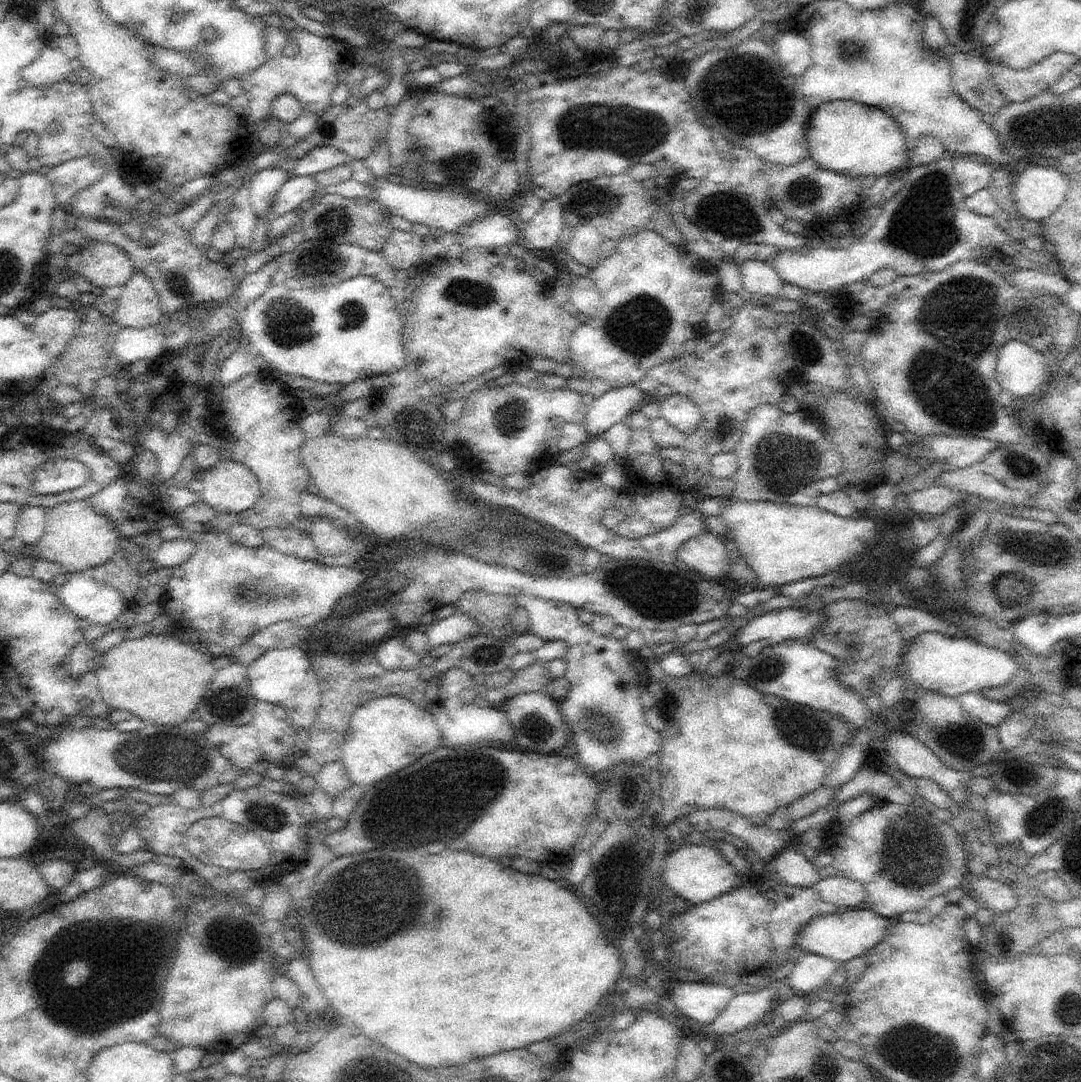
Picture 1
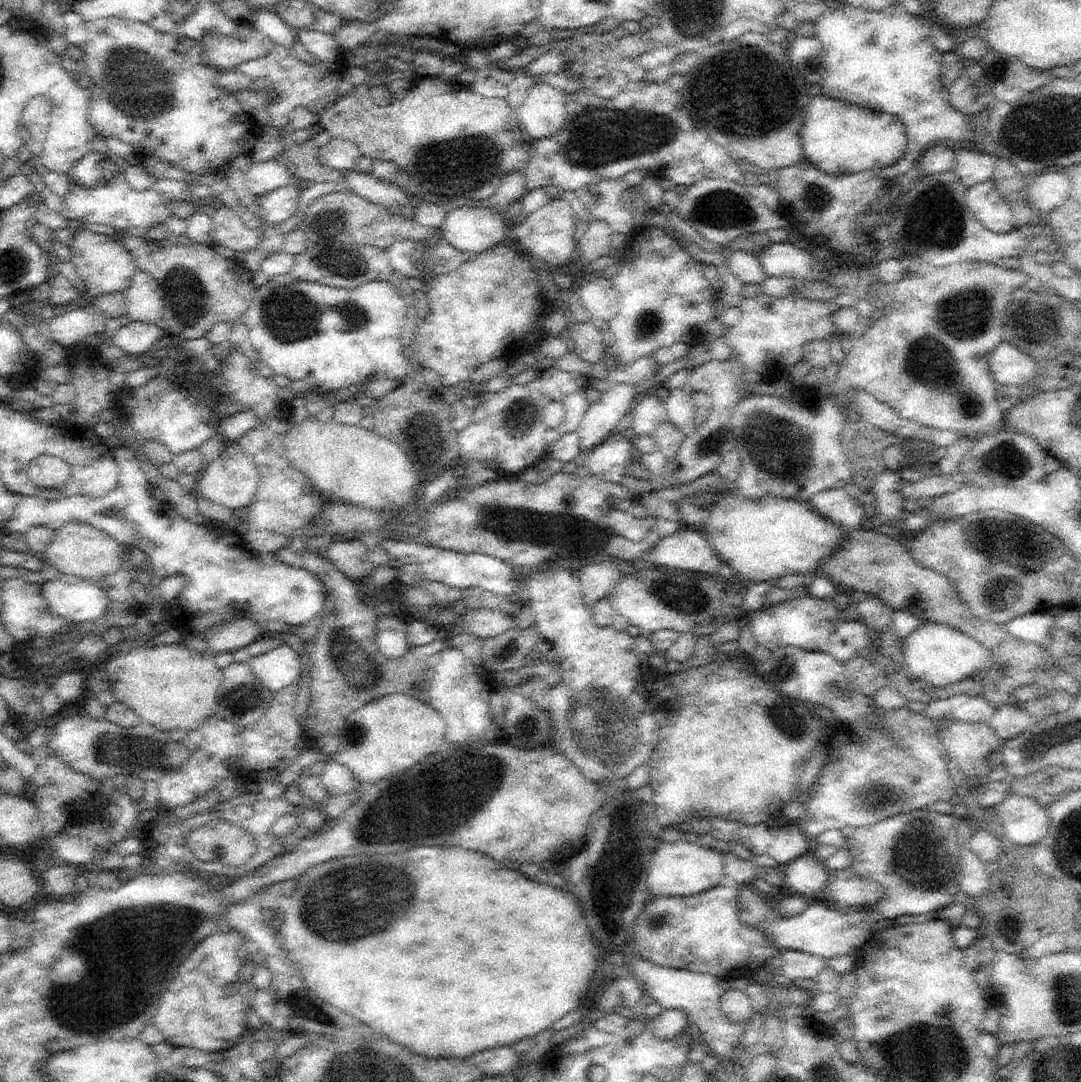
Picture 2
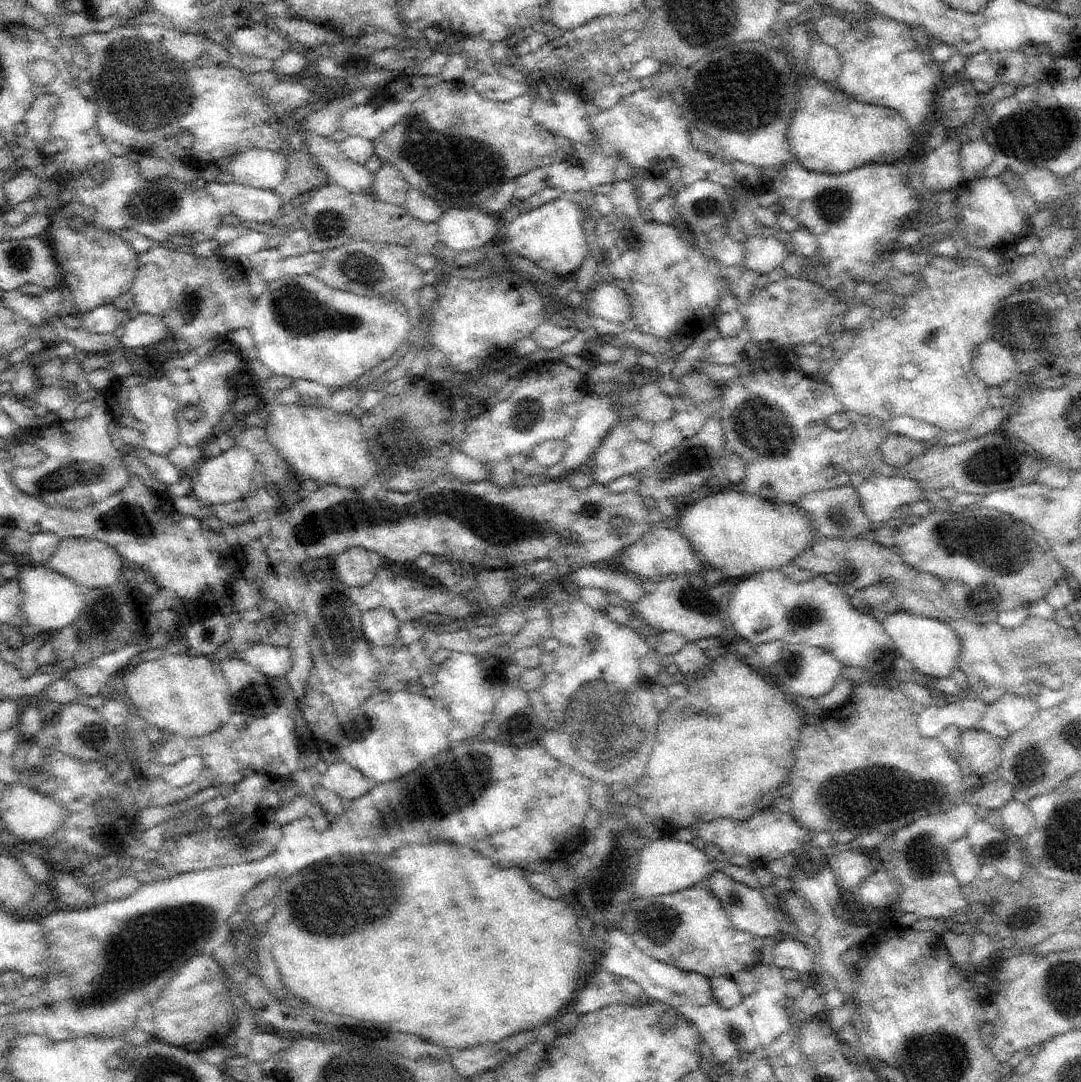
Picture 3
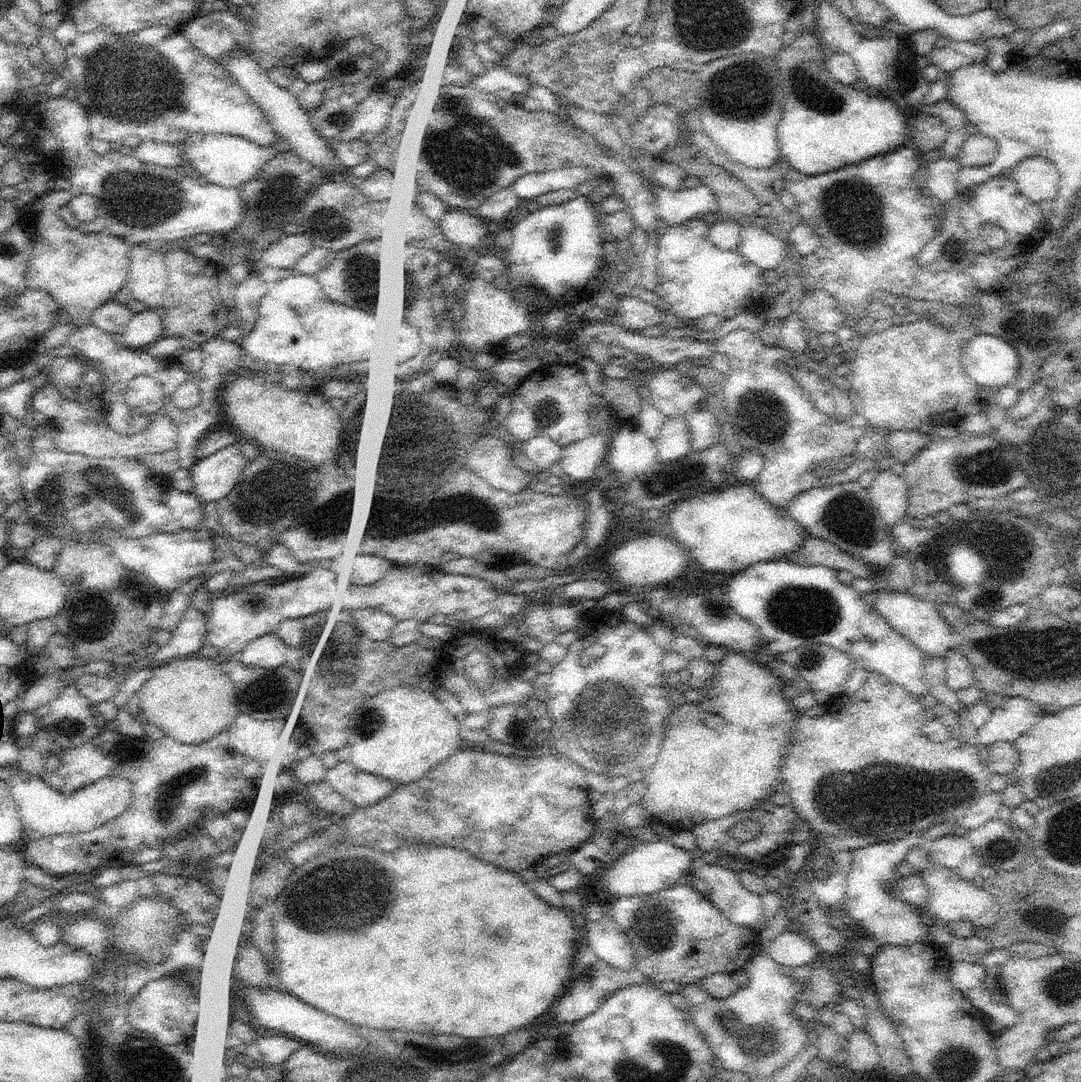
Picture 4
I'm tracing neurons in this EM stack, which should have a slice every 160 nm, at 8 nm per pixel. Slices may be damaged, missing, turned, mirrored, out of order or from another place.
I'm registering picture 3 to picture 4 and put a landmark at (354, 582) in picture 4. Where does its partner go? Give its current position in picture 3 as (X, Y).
(350, 581)

